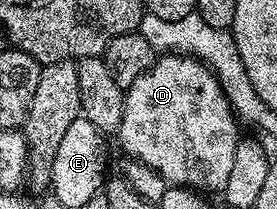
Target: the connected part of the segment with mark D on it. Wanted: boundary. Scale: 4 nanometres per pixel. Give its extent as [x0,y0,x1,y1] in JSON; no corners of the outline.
[116,54,240,192]

